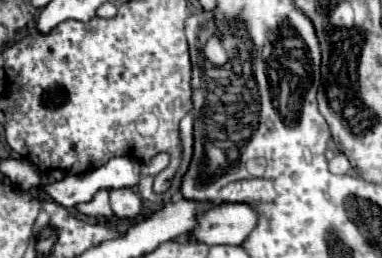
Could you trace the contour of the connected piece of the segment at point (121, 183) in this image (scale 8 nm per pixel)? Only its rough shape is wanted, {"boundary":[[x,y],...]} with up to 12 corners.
{"boundary":[[135,158],[101,168],[45,186],[61,206],[91,202],[107,188],[139,184]]}

